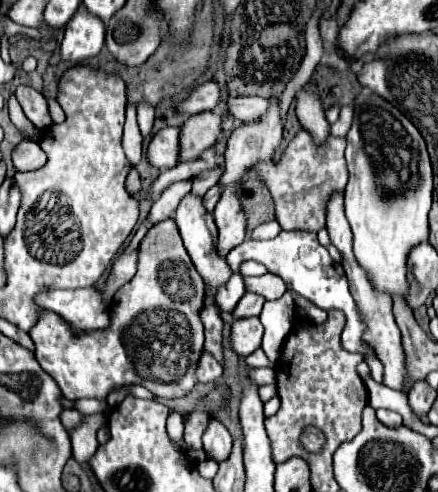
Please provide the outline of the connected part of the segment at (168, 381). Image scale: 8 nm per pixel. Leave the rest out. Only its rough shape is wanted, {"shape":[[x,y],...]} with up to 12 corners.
{"shape":[[174,219],[140,241],[110,327],[28,335],[70,401],[186,395],[202,277]]}

